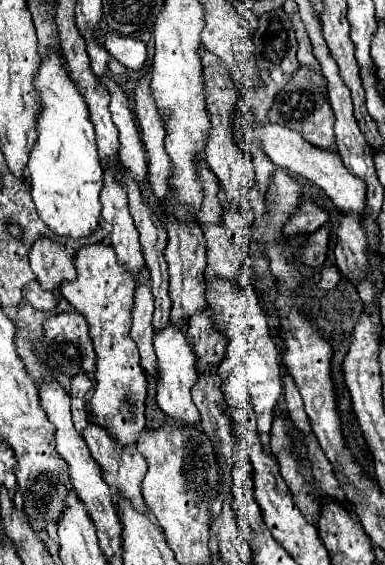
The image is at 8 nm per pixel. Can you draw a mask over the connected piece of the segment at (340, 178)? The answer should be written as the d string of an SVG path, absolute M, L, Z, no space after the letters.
M236 112L234 128L236 128L238 134L242 134L244 140L246 138L258 138L262 142L264 152L268 154L268 158L274 164L282 164L292 174L304 176L304 178L312 180L316 186L320 186L340 212L354 212L354 214L358 214L358 218L366 218L366 184L364 184L362 178L348 172L348 168L342 164L342 158L340 158L338 150L314 148L298 132L282 128L282 126L268 124L264 128L254 128L252 112L242 112L242 114Z

